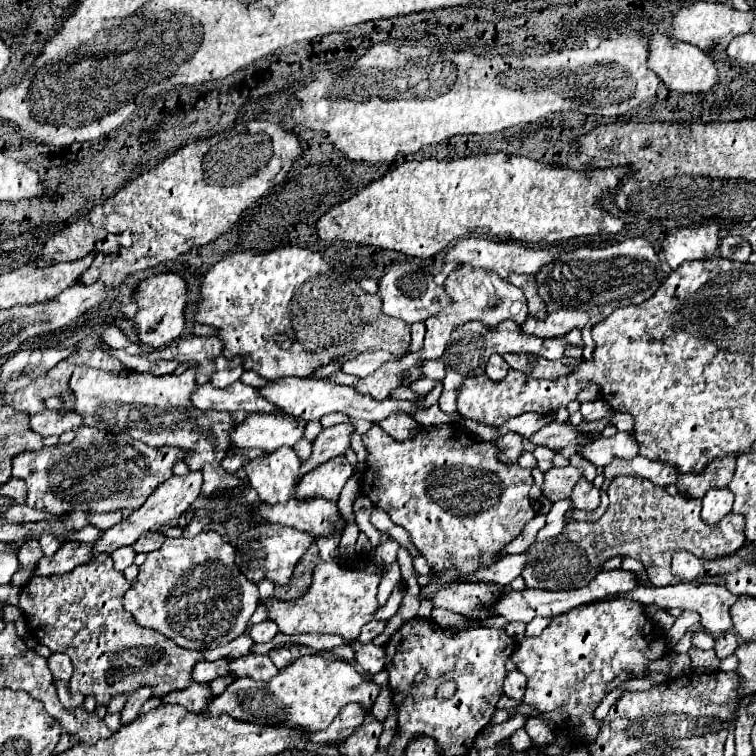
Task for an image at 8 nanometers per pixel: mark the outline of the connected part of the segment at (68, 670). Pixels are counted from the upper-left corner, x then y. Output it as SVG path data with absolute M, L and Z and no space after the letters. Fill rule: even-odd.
M52 653L52 655L48 657L48 667L50 667L52 675L54 675L58 681L68 681L68 679L72 677L72 671L74 671L70 659L68 659L66 655L62 655L62 653Z

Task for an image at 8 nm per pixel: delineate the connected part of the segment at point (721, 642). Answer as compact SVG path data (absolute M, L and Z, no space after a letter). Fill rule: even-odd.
M722 633L716 637L716 645L714 645L714 651L718 655L718 659L726 659L730 655L734 655L738 647L738 637L736 633Z

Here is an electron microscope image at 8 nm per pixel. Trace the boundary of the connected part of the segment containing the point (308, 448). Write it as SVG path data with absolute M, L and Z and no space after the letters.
M302 437L294 446L294 450L300 459L304 462L306 461L312 452L312 443L308 441L305 437Z

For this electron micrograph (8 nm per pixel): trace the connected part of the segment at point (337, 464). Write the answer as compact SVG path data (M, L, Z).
M344 455L332 457L330 461L318 465L316 469L302 475L296 487L296 499L316 499L322 497L326 501L338 501L338 495L354 469L348 465Z

